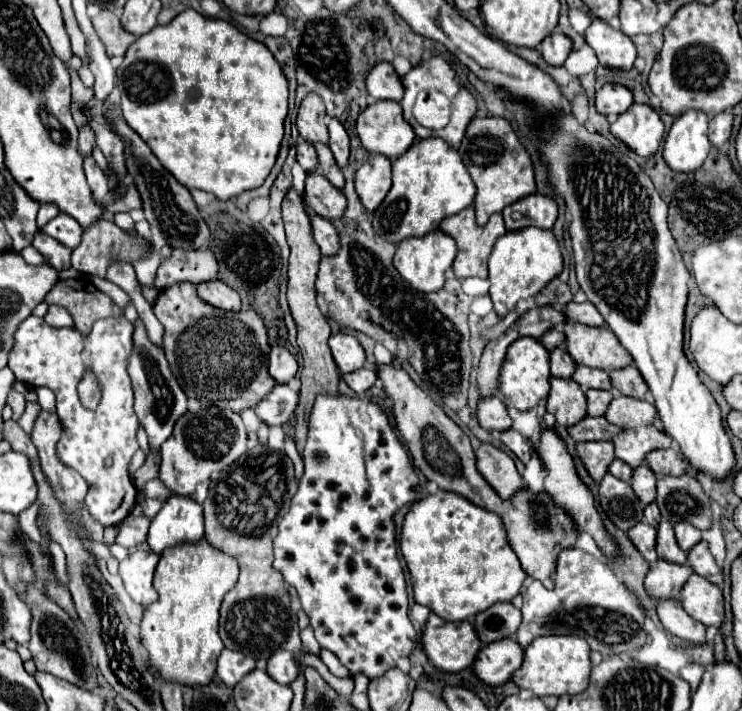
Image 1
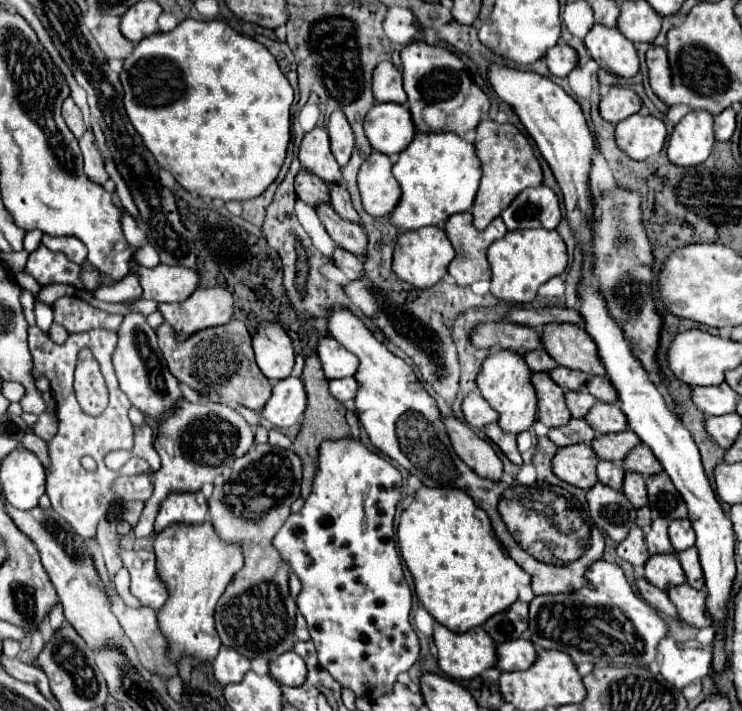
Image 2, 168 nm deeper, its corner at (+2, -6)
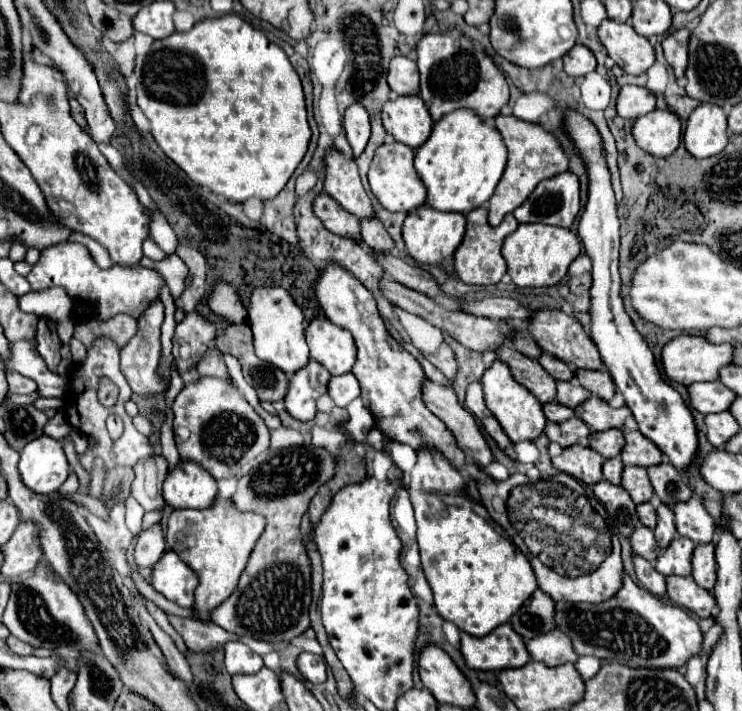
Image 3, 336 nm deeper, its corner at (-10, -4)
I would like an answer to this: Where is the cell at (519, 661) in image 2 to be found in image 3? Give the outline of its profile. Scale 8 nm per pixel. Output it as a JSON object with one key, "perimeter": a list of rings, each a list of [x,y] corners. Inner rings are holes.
{"perimeter":[[[552,630],[544,636],[532,638],[528,642],[528,652],[530,652],[532,660],[544,662],[548,666],[560,666],[566,662],[576,664],[580,658],[572,650],[572,642],[568,642],[568,638],[564,638],[564,634],[560,634],[560,630]]]}

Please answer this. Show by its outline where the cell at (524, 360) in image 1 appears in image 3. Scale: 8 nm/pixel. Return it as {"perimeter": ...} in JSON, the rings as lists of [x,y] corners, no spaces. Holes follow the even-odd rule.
{"perimeter":[[[496,360],[482,376],[482,388],[484,388],[484,400],[488,410],[492,412],[492,416],[500,422],[500,426],[504,428],[504,432],[508,434],[510,442],[522,442],[522,440],[536,440],[542,432],[544,432],[544,412],[542,412],[542,404],[538,402],[538,398],[534,394],[530,394],[528,390],[524,390],[524,386],[520,386],[508,366],[504,366],[504,362]]]}

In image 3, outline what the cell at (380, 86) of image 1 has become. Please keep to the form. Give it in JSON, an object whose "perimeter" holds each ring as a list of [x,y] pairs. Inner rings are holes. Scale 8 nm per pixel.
{"perimeter":[[[396,56],[390,62],[388,68],[388,84],[398,96],[410,96],[418,94],[420,90],[420,80],[418,80],[418,70],[416,62],[406,58],[406,56]]]}

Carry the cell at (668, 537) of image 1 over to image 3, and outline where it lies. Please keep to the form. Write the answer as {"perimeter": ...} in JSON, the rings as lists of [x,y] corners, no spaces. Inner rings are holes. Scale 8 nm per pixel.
{"perimeter":[[[660,504],[656,508],[656,512],[658,512],[658,524],[654,528],[654,536],[656,536],[656,542],[660,544],[660,548],[664,550],[672,542],[672,538],[676,536],[674,512],[668,506],[664,506],[664,504]]]}

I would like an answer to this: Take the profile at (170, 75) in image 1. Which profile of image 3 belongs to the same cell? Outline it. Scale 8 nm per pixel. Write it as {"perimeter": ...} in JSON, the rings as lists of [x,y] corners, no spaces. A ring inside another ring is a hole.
{"perimeter":[[[236,14],[208,18],[208,20],[198,22],[188,32],[174,32],[170,38],[154,40],[154,44],[150,46],[150,52],[144,56],[144,64],[140,68],[140,76],[138,76],[138,84],[136,84],[136,92],[138,92],[138,106],[142,108],[144,116],[148,118],[150,132],[156,140],[156,144],[164,150],[164,154],[172,162],[176,162],[190,176],[190,180],[194,180],[200,186],[208,186],[214,194],[222,194],[226,200],[232,200],[232,202],[246,202],[248,198],[272,200],[286,186],[288,178],[294,174],[294,170],[302,162],[302,158],[308,150],[310,138],[312,138],[312,130],[310,130],[308,116],[306,116],[302,82],[300,82],[296,70],[292,68],[288,56],[284,54],[282,48],[272,44],[260,30],[252,28],[248,22],[244,22]]]}

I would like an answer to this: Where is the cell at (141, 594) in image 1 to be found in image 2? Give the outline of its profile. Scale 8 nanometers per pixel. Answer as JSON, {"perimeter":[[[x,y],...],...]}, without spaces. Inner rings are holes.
{"perimeter":[[[118,548],[118,554],[122,558],[122,564],[128,568],[130,578],[132,578],[130,592],[140,600],[142,606],[158,610],[166,602],[168,592],[156,574],[154,552],[148,552],[148,550],[136,552],[136,550]]]}

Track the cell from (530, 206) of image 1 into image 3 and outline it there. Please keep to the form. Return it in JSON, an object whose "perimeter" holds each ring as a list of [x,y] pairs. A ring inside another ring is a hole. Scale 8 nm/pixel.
{"perimeter":[[[570,170],[542,180],[528,200],[514,210],[518,222],[542,222],[570,228],[580,212],[580,180]]]}

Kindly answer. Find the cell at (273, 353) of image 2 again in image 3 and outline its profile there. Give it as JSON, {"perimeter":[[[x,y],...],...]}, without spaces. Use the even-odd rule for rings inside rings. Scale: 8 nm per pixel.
{"perimeter":[[[258,286],[248,298],[248,326],[254,334],[256,356],[272,366],[280,368],[284,374],[292,376],[296,370],[308,364],[310,354],[304,340],[304,314],[294,302],[288,290],[282,286]]]}

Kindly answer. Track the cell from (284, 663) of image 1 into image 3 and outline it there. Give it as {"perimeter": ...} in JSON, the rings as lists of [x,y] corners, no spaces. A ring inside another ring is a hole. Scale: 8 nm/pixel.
{"perimeter":[[[302,652],[302,654],[298,656],[298,670],[300,670],[302,676],[304,676],[308,682],[312,682],[312,684],[322,684],[322,682],[326,682],[324,656]]]}

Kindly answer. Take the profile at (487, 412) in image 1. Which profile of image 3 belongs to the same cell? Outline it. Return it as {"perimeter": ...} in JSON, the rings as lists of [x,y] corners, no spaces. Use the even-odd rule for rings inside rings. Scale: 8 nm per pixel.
{"perimeter":[[[472,382],[468,386],[468,392],[466,392],[466,408],[478,418],[482,420],[484,416],[488,416],[488,408],[486,408],[486,402],[484,402],[484,392],[482,392],[482,386],[480,382]]]}

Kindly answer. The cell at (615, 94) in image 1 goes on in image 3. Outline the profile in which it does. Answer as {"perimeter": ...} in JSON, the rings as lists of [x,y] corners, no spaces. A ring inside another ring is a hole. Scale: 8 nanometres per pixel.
{"perimeter":[[[622,86],[618,96],[618,114],[628,120],[636,120],[656,108],[656,96],[648,88]]]}

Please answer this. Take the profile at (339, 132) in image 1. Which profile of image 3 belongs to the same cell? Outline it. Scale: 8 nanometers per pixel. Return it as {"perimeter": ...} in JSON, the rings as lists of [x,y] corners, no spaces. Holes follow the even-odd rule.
{"perimeter":[[[360,102],[346,108],[344,130],[346,130],[348,142],[354,150],[354,156],[360,156],[360,152],[366,148],[368,138],[370,138],[370,118]]]}

